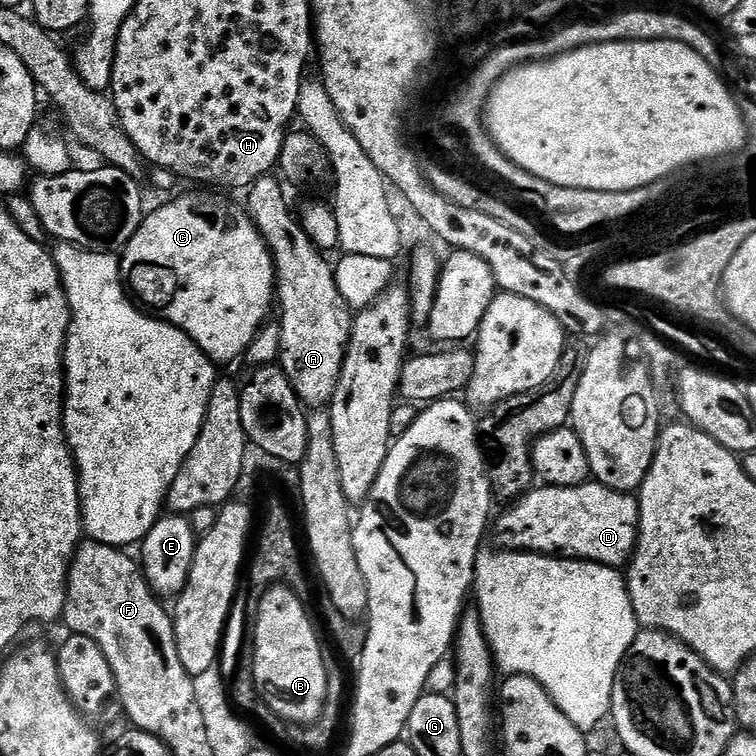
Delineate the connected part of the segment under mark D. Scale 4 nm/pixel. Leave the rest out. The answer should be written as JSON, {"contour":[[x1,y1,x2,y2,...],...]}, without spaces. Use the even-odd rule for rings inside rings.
{"contour":[[589,482,569,488,536,486,505,508,508,509,501,514,500,521,499,516,495,521,494,532,496,528,495,543,509,552,538,552,542,556,558,556,566,560,593,560,595,564,620,570,631,561,636,550,636,533,640,526,637,497,627,492,616,492,605,484]]}

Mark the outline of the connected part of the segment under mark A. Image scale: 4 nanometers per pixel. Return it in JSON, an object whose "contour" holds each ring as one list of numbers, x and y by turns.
{"contour":[[269,174,258,178,252,183,251,188,247,189,246,196,248,196,248,205,246,205,246,211,248,217,256,223,256,229,264,235,264,239,268,241,268,249,272,251,272,260,276,264,276,290,278,293,278,312,280,308,280,317,278,317,278,323,281,328,281,346,280,357,278,359,278,365,282,371,285,372,286,378,290,380,290,386,297,392,297,398,301,403,312,410,320,410,325,406,331,405,334,398,334,390,338,386,340,381,340,375,342,374,342,366,344,365,344,359,346,358,346,350,348,349,348,343,350,342,350,334,352,333,352,322,354,319,354,312,348,307,348,304,342,294,339,293,338,286,335,282,335,271,333,265,329,262,323,251,316,247,313,240,308,237,306,230,300,224,299,219,294,215,294,208,288,205,288,200,284,197,285,185,281,183,279,179,275,180,275,175]]}

